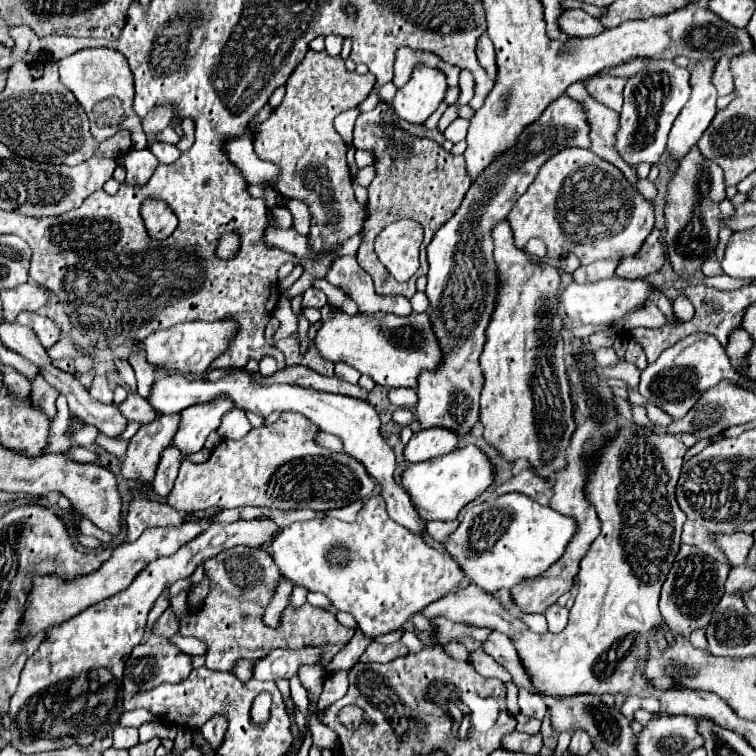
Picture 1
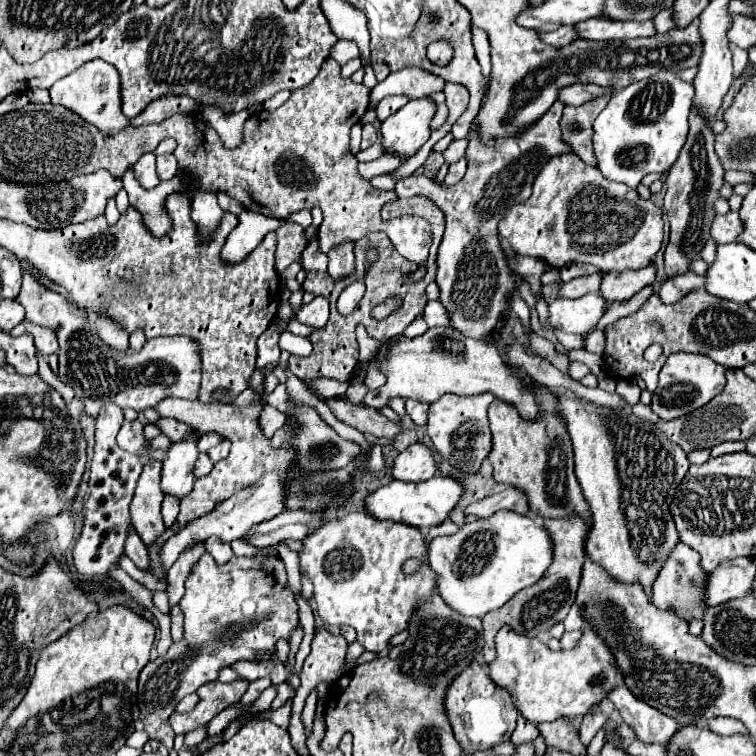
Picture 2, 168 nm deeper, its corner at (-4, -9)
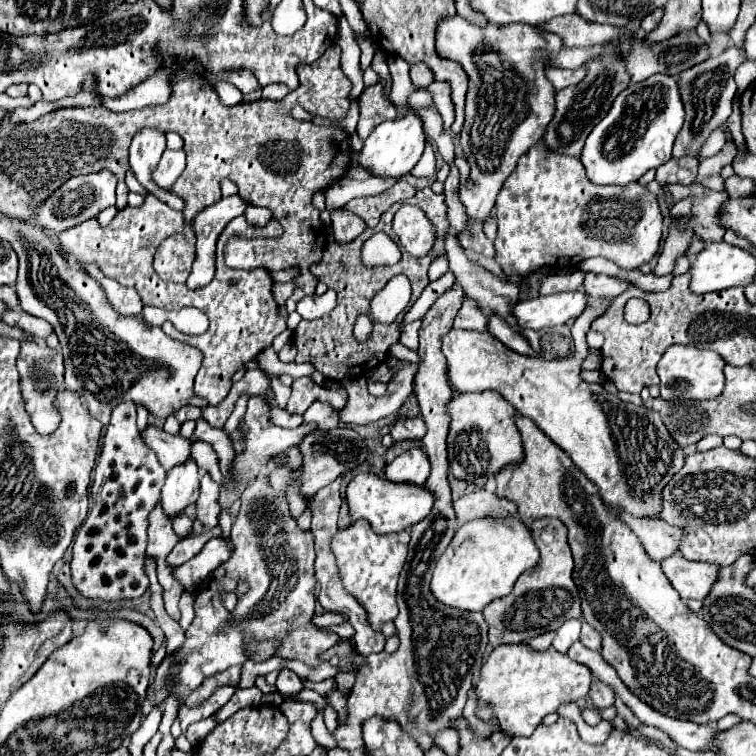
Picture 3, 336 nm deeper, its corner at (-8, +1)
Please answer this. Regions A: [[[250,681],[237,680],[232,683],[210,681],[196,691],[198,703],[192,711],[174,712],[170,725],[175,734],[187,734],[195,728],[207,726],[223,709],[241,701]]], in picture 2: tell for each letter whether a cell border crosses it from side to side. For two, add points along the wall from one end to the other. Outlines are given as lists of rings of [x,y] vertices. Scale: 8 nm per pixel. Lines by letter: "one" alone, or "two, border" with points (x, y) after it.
A: one

